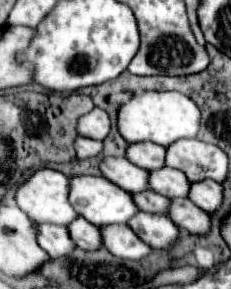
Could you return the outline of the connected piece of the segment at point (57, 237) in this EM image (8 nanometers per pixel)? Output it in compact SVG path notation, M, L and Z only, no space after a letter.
M34 224L34 228L38 230L38 246L42 246L42 250L46 250L46 254L50 254L50 258L68 256L76 248L76 244L72 242L72 238L66 232L66 226Z

